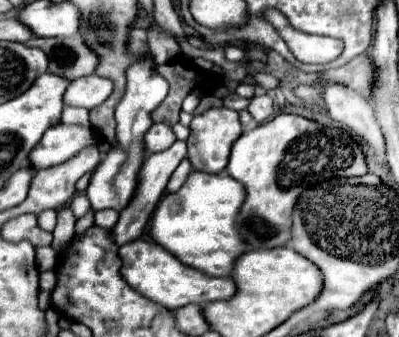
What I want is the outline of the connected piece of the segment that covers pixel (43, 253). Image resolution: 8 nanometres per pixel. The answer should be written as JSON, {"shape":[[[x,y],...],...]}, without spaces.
{"shape":[[[36,248],[36,264],[40,268],[40,272],[46,270],[54,270],[56,266],[56,250],[54,248]]]}

